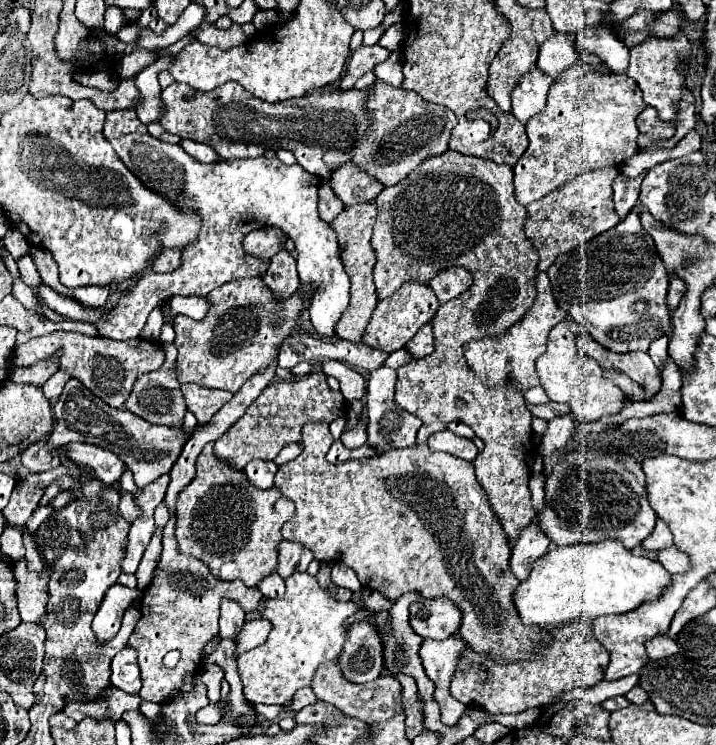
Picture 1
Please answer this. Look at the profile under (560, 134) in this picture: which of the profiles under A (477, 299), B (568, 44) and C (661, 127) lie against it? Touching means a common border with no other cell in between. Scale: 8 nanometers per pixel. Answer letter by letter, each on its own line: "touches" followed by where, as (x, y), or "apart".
A: touches (514, 189)
B: touches (565, 69)
C: touches (637, 127)

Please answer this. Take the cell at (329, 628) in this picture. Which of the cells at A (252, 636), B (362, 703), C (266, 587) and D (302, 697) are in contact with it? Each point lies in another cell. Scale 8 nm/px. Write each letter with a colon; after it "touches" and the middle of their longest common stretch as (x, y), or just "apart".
A: touches (265, 639)
B: touches (319, 667)
C: touches (279, 597)
D: touches (295, 693)

